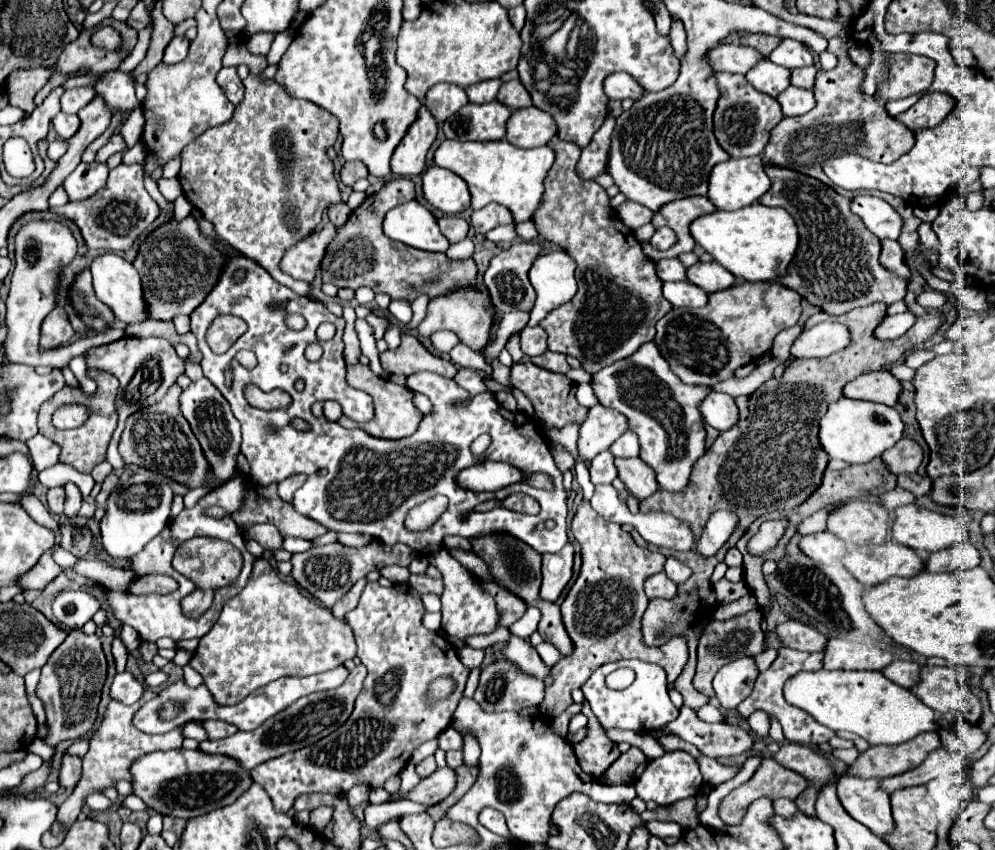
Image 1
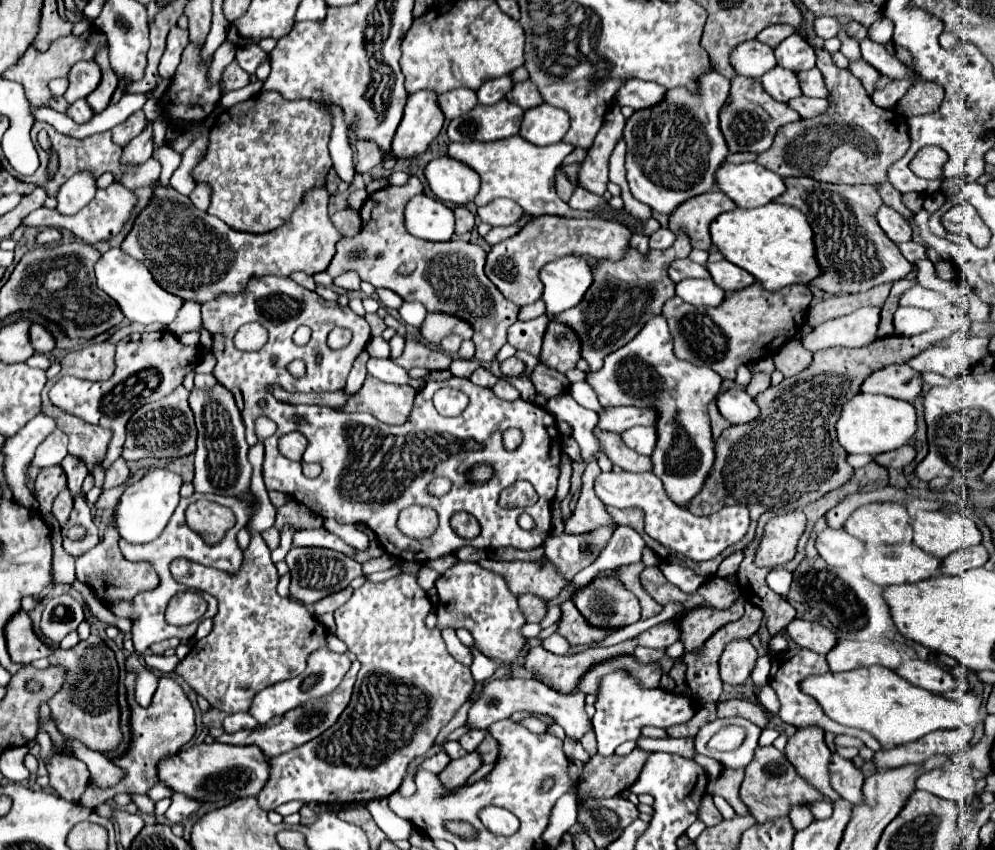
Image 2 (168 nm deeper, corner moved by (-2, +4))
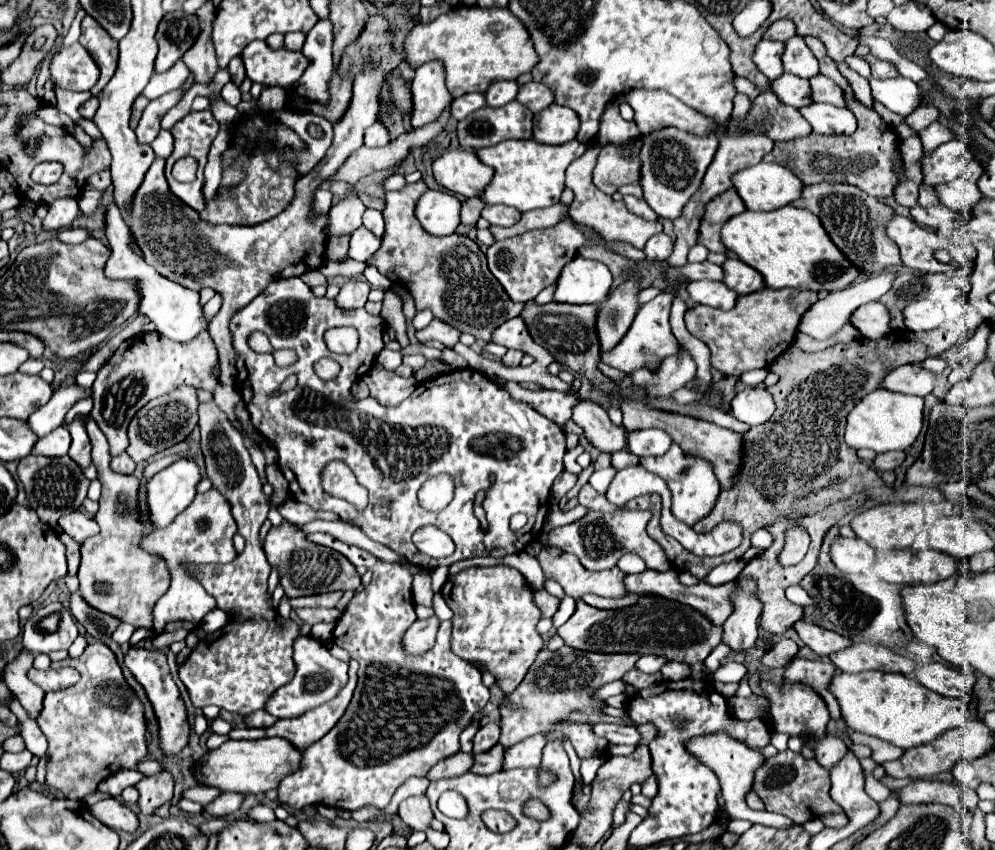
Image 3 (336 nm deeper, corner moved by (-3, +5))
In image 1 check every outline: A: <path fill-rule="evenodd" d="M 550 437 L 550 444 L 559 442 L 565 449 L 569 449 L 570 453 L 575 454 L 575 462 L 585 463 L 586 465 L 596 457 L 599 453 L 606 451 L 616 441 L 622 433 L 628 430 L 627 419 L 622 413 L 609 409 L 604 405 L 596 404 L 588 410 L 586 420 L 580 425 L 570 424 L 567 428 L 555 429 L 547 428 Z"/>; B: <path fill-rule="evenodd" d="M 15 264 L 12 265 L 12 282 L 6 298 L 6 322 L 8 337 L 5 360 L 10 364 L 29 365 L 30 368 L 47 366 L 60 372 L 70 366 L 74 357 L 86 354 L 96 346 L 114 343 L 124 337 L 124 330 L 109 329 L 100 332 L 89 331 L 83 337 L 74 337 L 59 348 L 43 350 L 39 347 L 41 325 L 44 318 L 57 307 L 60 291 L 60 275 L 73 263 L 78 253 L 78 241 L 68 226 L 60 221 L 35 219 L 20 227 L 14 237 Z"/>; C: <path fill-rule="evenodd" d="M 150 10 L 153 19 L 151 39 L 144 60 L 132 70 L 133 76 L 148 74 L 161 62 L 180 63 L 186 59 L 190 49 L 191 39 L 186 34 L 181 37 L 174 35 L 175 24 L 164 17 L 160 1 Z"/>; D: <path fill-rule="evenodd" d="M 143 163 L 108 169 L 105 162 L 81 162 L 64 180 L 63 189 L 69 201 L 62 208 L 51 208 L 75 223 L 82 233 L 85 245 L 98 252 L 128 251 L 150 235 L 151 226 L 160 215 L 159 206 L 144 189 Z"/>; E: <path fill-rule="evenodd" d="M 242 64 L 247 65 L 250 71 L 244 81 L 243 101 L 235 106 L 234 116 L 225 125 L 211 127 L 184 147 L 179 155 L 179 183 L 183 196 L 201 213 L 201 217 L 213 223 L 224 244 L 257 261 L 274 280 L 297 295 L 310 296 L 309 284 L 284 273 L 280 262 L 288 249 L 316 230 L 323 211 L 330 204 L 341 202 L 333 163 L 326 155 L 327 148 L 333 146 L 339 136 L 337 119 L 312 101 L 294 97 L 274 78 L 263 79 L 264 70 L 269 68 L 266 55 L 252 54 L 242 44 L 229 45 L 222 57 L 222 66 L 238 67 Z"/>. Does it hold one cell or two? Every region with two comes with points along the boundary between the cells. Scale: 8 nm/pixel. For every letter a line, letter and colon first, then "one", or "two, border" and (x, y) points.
A: two, border (579, 425), (576, 437), (576, 454)
B: one
C: two, border (175, 36), (165, 46), (161, 61)
D: two, border (111, 170), (105, 182), (93, 194), (86, 198), (69, 200)
E: one

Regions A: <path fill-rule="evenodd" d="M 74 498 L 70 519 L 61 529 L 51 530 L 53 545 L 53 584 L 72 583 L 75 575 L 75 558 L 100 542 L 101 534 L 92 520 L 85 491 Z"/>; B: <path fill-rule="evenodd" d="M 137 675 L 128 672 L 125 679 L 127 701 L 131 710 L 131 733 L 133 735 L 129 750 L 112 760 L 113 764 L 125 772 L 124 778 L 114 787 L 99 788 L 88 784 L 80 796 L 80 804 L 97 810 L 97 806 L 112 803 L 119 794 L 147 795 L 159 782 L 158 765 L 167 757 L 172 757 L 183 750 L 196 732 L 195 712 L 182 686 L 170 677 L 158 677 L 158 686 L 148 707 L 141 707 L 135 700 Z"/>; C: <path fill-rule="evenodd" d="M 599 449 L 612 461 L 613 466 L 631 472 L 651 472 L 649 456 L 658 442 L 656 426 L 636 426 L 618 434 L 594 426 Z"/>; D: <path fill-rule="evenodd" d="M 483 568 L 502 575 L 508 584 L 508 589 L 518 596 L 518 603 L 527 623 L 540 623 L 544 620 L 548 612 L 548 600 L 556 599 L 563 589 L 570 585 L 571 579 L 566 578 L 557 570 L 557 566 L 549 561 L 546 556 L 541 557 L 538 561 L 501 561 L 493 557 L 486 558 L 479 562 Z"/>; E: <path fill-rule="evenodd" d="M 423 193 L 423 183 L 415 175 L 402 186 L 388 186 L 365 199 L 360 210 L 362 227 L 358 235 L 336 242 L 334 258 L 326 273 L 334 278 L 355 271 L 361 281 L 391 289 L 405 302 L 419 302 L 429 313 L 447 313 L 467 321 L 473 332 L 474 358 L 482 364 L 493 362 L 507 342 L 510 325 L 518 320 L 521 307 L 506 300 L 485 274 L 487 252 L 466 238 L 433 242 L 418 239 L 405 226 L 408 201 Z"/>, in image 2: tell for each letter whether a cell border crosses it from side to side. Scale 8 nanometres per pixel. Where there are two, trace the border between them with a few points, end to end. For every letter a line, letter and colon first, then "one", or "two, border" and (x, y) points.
A: two, border (61, 529), (62, 547), (75, 557)
B: one
C: two, border (621, 434), (620, 437), (627, 446), (648, 456)
D: two, border (518, 596), (525, 592), (532, 592), (547, 600)
E: one

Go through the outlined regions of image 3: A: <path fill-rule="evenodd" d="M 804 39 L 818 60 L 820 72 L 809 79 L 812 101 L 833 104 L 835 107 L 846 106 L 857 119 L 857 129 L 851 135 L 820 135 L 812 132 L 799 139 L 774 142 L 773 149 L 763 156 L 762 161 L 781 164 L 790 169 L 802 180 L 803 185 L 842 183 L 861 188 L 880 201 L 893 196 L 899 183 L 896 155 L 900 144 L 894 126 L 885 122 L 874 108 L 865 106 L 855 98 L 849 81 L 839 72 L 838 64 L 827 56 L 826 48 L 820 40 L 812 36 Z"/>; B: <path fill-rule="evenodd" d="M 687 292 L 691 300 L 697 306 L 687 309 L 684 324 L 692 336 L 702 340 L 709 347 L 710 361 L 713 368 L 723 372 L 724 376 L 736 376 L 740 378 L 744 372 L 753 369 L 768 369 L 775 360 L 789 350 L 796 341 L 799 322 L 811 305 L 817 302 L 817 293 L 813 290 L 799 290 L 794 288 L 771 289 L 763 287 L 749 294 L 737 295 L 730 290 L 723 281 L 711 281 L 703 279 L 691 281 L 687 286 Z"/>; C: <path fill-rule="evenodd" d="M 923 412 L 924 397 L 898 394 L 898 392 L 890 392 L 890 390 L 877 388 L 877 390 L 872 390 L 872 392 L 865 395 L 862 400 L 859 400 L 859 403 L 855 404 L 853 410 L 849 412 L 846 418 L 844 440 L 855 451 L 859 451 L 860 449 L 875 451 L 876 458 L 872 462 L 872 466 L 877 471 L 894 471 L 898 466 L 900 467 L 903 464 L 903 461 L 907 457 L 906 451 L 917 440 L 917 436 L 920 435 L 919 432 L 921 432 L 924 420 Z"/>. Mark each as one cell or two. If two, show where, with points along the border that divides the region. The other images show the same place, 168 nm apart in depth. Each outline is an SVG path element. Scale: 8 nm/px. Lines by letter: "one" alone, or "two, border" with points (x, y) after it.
A: two, border (819, 73), (832, 79), (841, 88), (846, 105)
B: two, border (738, 295), (734, 305), (729, 309), (721, 309), (705, 304), (697, 305)
C: two, border (905, 451), (892, 450), (876, 453)

